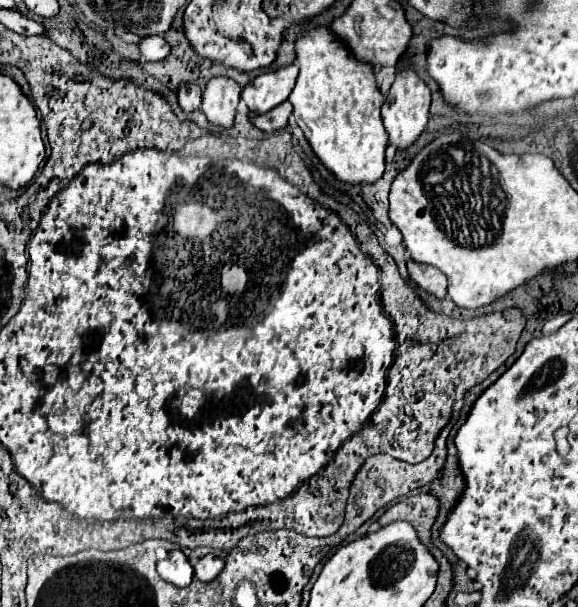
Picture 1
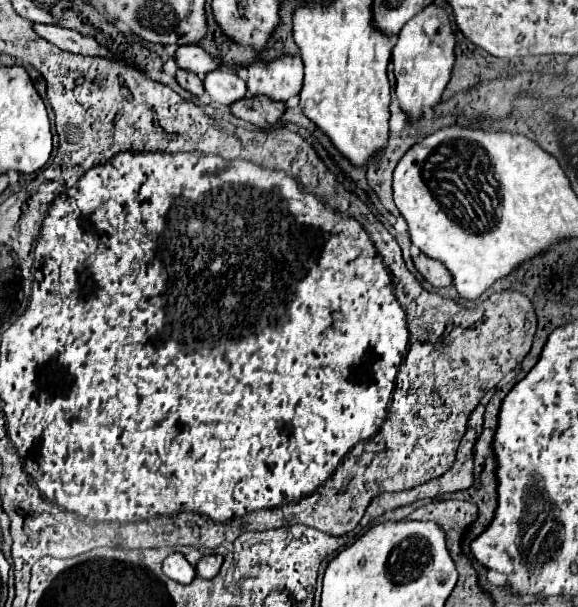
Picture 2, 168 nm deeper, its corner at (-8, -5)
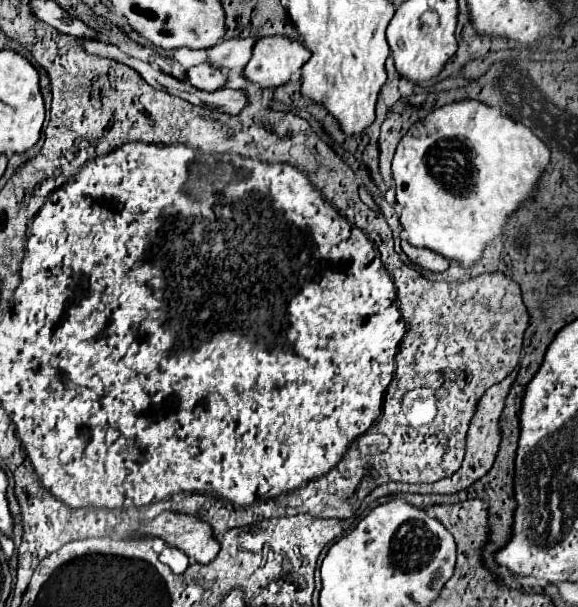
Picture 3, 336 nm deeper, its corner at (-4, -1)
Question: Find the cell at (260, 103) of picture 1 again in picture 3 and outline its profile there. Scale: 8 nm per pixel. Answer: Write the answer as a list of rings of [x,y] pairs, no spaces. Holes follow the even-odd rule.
[[[266,37],[258,39],[252,49],[252,59],[244,67],[244,77],[260,87],[280,87],[290,81],[292,73],[298,71],[310,51],[288,37]]]

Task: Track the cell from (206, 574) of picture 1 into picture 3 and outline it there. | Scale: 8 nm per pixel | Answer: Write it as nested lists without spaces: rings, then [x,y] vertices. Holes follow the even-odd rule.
[[[162,513],[142,525],[140,531],[162,537],[168,545],[184,551],[194,563],[212,563],[220,551],[220,543],[208,523],[180,513]]]

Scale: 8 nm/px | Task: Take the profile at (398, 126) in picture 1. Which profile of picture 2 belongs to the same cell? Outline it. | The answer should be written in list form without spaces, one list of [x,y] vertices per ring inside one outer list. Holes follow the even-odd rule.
[[[428,5],[418,15],[414,15],[402,27],[398,41],[392,49],[392,63],[394,63],[394,75],[396,75],[396,97],[400,101],[402,111],[406,111],[412,121],[416,121],[424,113],[424,107],[434,107],[440,101],[440,95],[446,83],[450,81],[452,65],[454,65],[456,39],[454,39],[450,21],[444,21],[440,33],[434,39],[430,39],[422,31],[422,23],[432,15],[442,15],[442,7]]]

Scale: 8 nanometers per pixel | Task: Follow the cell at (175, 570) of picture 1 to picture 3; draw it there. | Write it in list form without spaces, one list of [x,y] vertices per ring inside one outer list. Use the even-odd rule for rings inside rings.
[[[166,547],[160,553],[160,561],[164,565],[168,565],[176,575],[180,575],[180,573],[184,573],[188,569],[188,557],[180,549],[174,549],[174,547]]]

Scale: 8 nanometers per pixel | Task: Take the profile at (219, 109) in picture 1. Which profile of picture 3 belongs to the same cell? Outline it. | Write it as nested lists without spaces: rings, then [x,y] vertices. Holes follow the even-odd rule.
[[[208,63],[190,67],[186,73],[188,73],[188,81],[202,91],[218,91],[228,83],[228,75]]]

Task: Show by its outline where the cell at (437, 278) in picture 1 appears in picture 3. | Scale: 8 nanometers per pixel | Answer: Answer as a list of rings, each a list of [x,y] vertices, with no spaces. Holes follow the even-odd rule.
[[[402,233],[400,237],[402,237],[402,251],[408,255],[408,259],[410,259],[412,263],[420,265],[422,269],[434,271],[434,273],[442,273],[442,271],[448,269],[450,261],[448,261],[446,257],[442,257],[442,255],[430,251],[430,249],[422,249],[422,247],[414,247],[414,245],[410,245],[404,233]]]

